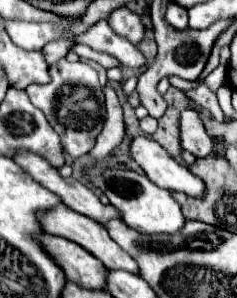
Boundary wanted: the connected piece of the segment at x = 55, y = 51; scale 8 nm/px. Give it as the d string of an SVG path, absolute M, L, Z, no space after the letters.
M71 37L69 39L61 39L61 41L51 41L51 43L47 43L45 47L43 47L43 53L47 55L47 63L49 65L55 65L61 57L65 57L67 53L69 53L69 49L73 47L73 43L75 41L71 41Z

